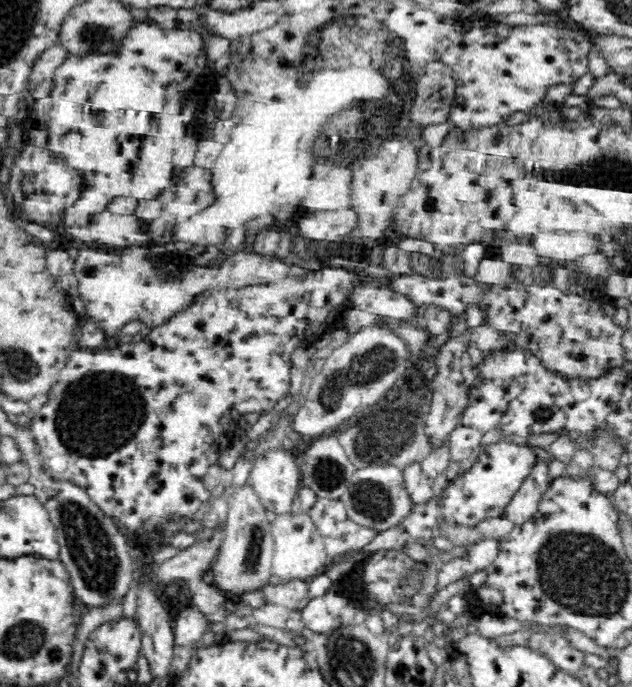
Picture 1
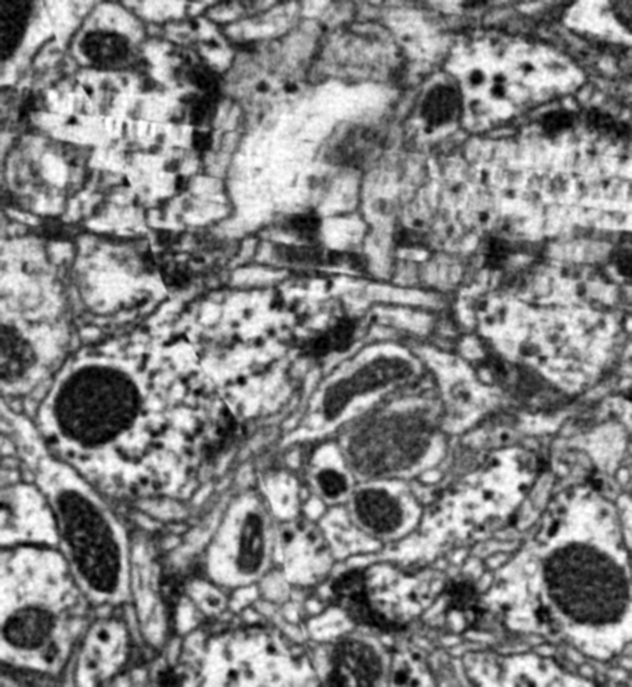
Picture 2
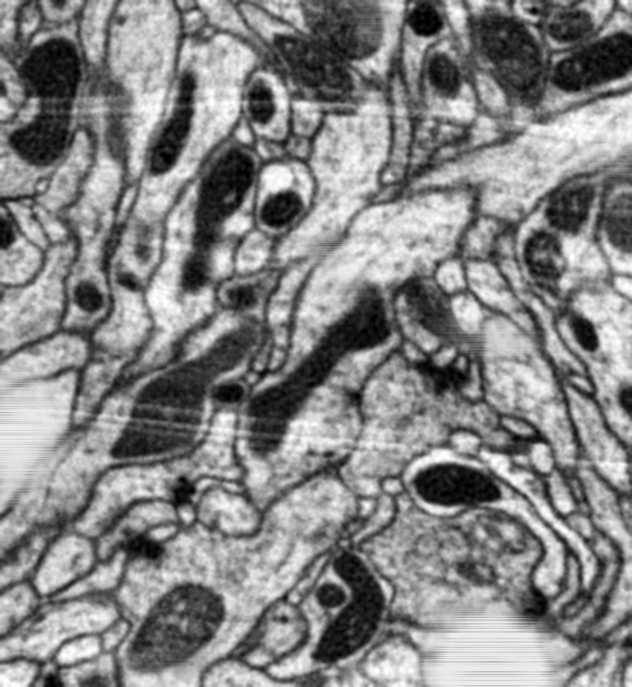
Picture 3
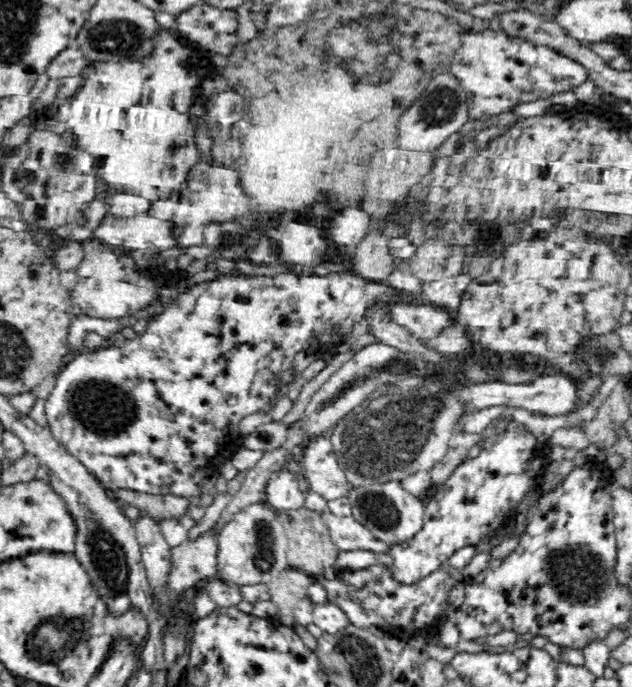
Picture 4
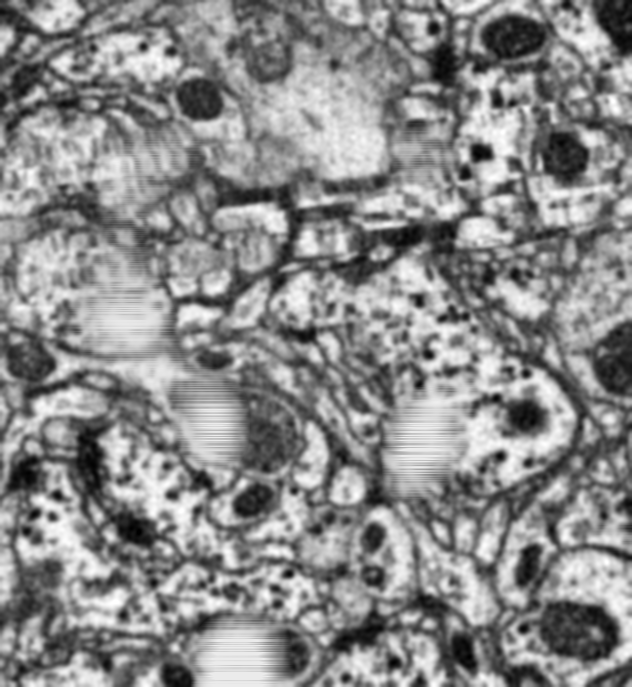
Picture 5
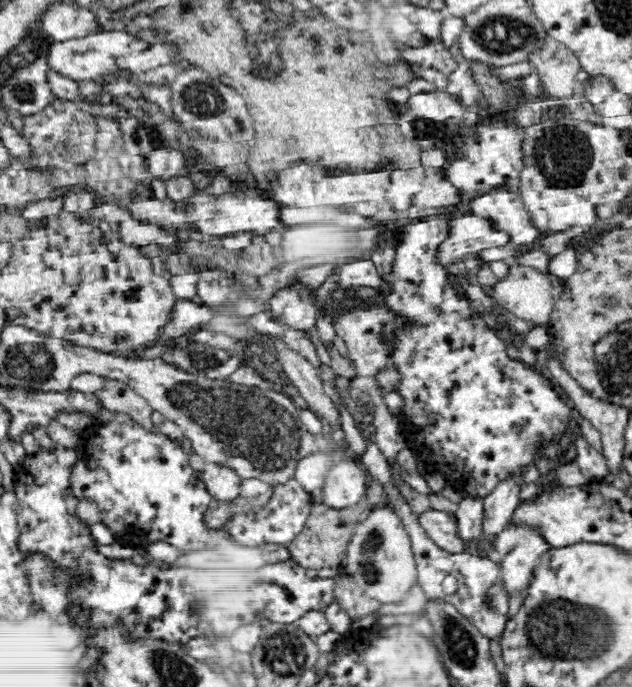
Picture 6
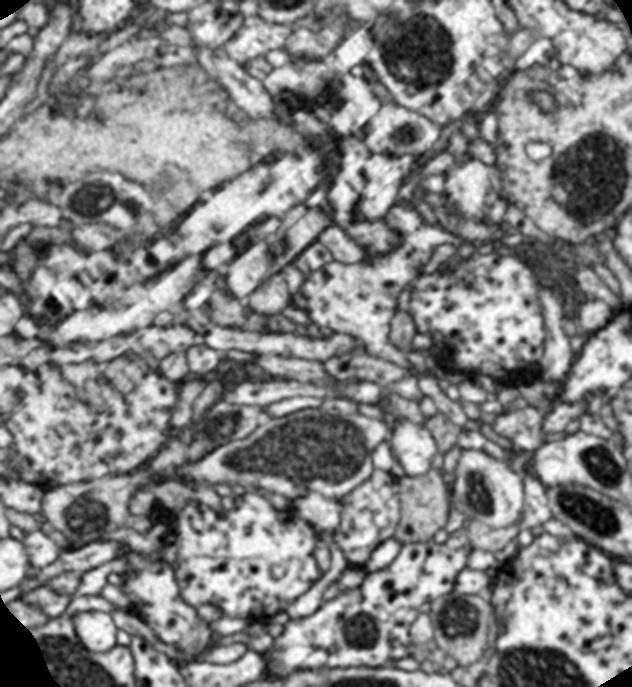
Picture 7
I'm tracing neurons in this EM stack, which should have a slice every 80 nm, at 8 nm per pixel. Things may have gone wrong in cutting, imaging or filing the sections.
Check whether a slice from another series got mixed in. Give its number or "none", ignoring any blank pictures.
3

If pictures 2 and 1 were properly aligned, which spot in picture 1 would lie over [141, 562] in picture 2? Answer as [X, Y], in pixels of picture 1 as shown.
[145, 572]

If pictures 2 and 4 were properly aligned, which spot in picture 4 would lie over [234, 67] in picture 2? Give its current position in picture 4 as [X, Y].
[237, 54]

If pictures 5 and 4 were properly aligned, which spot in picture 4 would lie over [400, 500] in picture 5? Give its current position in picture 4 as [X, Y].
[236, 498]

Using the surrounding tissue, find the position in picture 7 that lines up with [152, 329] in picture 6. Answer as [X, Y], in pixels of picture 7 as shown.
[171, 421]

